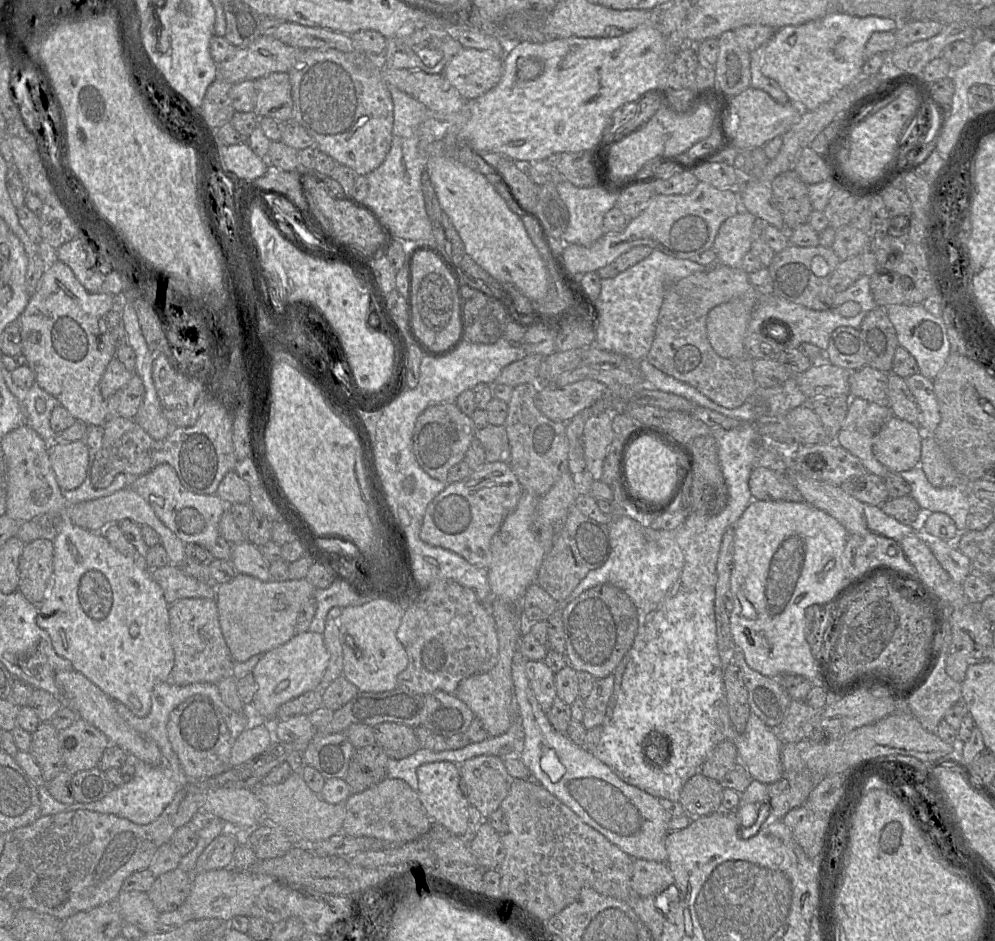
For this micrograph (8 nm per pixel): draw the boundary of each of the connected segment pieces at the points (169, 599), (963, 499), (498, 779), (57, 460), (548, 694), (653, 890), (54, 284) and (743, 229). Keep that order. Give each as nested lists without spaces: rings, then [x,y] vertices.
[[[167,565],[150,570],[161,587],[166,602],[171,605],[184,598],[215,599],[216,589],[184,574],[177,566]]]
[[[915,466],[910,470],[899,473],[910,485],[910,495],[917,501],[920,508],[928,510],[930,513],[941,512],[952,518],[958,532],[966,532],[967,516],[969,513],[969,502],[964,490],[965,482],[972,480],[964,480],[960,477],[960,483],[955,486],[936,488],[930,484],[921,466]]]
[[[479,755],[459,767],[461,791],[486,820],[500,808],[514,779],[508,774],[503,758],[497,755]]]
[[[83,440],[50,444],[49,460],[57,483],[63,491],[76,489],[84,482],[89,453]]]
[[[531,660],[525,662],[525,671],[538,703],[542,710],[547,713],[557,697],[554,672],[544,661]]]
[[[633,860],[631,885],[634,894],[639,896],[655,895],[673,883],[674,877],[666,862]]]
[[[54,260],[47,266],[36,291],[19,317],[22,354],[27,359],[26,365],[34,372],[36,383],[57,398],[76,421],[87,425],[103,426],[108,419],[106,399],[101,394],[100,381],[117,350],[110,342],[111,328],[107,320],[112,304],[113,296],[89,292],[66,264]]]
[[[742,208],[736,215],[720,226],[713,249],[717,263],[729,267],[740,267],[747,252],[751,250],[751,231],[756,217]]]

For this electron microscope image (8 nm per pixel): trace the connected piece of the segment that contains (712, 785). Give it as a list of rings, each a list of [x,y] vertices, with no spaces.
[[[701,773],[692,776],[683,786],[679,803],[684,814],[689,817],[701,817],[722,811],[723,787],[719,781]]]

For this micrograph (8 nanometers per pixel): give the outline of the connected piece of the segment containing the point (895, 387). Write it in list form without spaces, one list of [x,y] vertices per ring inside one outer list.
[[[888,373],[888,406],[893,415],[918,425],[919,406],[909,390],[905,379],[895,374]]]

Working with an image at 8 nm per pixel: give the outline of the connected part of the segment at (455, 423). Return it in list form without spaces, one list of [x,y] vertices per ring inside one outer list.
[[[437,403],[428,406],[418,416],[413,430],[412,451],[430,477],[447,482],[449,469],[464,459],[475,433],[472,418],[465,415],[456,403]]]

